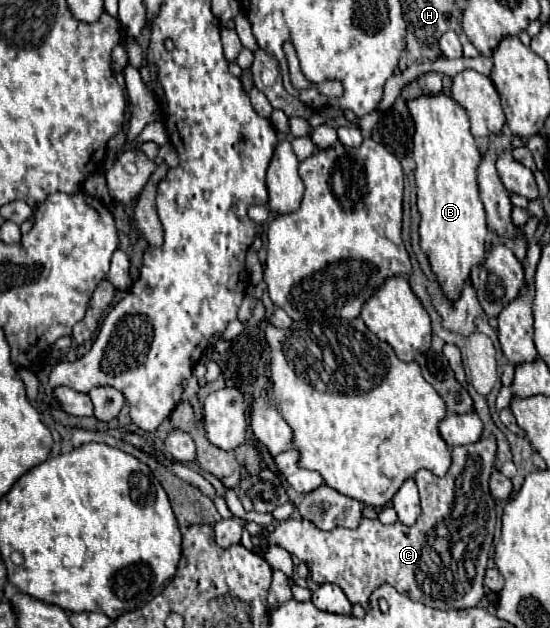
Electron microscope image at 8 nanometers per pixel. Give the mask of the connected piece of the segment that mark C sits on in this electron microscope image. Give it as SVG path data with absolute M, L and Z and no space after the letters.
M490 435L472 445L452 447L452 465L444 477L436 477L426 469L418 471L414 481L420 499L424 499L424 509L412 527L400 521L384 525L380 519L362 519L356 529L322 531L306 519L286 519L268 531L262 541L266 545L276 543L296 555L310 565L314 583L338 585L350 603L362 605L364 611L368 611L372 591L384 583L434 609L476 607L484 597L484 571L496 525L494 499L488 491L494 453L496 439Z

